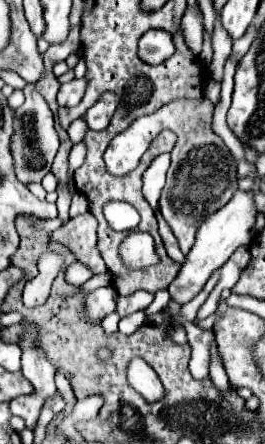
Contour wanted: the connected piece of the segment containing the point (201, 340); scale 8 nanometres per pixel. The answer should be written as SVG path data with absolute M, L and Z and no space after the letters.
M183 321L183 329L187 331L187 343L191 345L189 371L191 371L193 379L203 381L205 377L209 377L211 345L215 343L215 333L213 331L201 331L191 321Z

